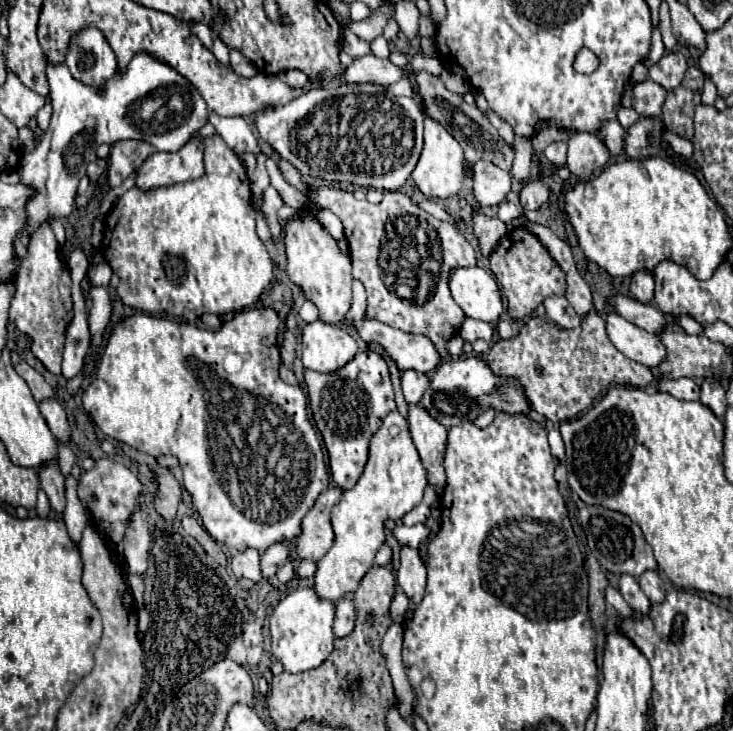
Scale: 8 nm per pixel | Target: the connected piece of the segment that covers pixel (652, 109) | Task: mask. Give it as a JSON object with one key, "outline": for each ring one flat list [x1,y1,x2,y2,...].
{"outline":[[645,80,635,86,633,96,635,96,633,108,641,116,645,116,645,118,659,118,661,116,661,108,665,102,665,88,661,88,653,80]]}

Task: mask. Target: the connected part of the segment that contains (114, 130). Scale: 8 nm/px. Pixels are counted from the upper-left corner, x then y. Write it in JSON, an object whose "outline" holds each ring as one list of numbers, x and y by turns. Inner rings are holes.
{"outline":[[137,52,133,60,127,64,125,70,115,72,113,78,109,78,101,86,87,86,79,80,75,80,69,72,69,68,63,62,47,62,47,80,49,80,49,98,53,106,53,116,47,132,39,138,37,148,27,154,17,172,21,176,23,184,29,184,37,190,37,196,27,202,27,226,25,232,19,234,19,240,15,242,15,254,23,256,29,240,29,232,35,230,39,224,47,220,47,216,65,218,73,210,73,202,77,196,77,184,85,176,87,164,97,160,97,148,101,144,115,144,119,140,143,140,153,144,159,152,177,152,209,118,207,104,199,90,181,76,175,68,161,62,149,52]]}

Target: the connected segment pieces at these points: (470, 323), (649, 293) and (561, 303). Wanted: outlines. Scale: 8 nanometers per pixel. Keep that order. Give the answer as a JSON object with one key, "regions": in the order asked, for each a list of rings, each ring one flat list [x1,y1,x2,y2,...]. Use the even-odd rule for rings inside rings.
{"regions":[[[465,318,461,330,459,330,461,338,465,342,475,342,475,340,485,340,491,342,493,340,493,326,489,322,481,322,481,320,473,320,473,318]],[[637,272,631,278,631,294,641,304,649,304,653,300,653,274,651,272]],[[549,296,545,302,543,302,545,310,547,310,547,316,559,324,561,328,575,328,579,326,581,318,575,314,575,310,569,306,567,298,565,296]]]}

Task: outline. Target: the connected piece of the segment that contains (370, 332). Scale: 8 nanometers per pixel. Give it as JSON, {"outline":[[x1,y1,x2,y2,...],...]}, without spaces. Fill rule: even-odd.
{"outline":[[357,280,353,282,353,302,351,302,351,310,347,314,347,320,351,322,351,326,355,326,355,330,359,332,359,336,367,342,367,344,377,344,385,350,385,354,397,364,399,370,419,370,419,372,433,372,439,364,439,354,435,352,435,346,431,344,431,340,427,340,425,336,411,336,407,332,401,332,397,328,391,328,387,324,375,322,365,318,365,308,367,308,367,294,363,284,359,284]]}

